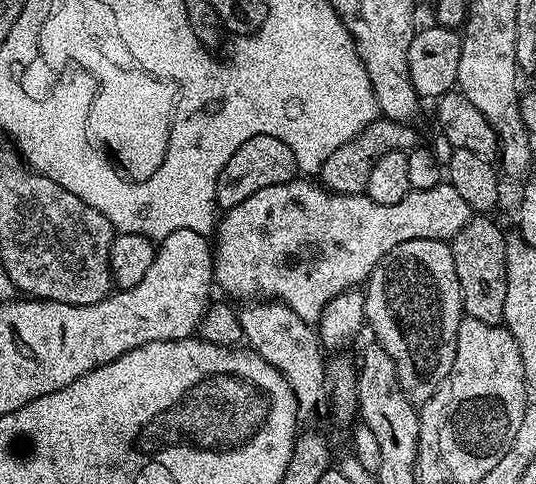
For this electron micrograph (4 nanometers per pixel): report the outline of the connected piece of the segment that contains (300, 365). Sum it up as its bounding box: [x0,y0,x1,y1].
[238,299,329,418]

